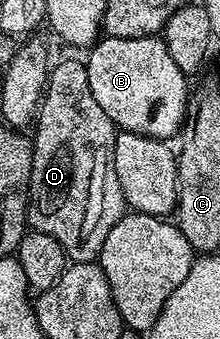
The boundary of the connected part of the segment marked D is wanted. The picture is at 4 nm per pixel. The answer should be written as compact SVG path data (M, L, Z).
M79 58L53 64L32 131L34 152L26 221L30 231L56 237L70 263L95 262L108 229L127 210L114 168L115 134L113 121L92 97L85 62Z

